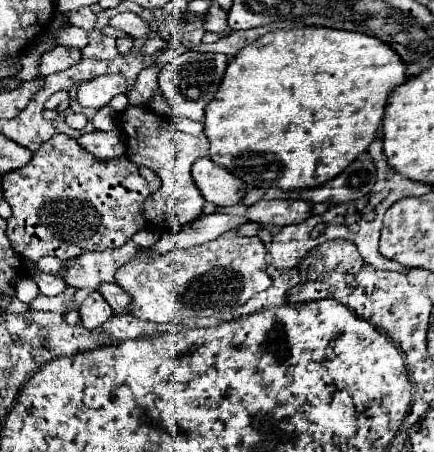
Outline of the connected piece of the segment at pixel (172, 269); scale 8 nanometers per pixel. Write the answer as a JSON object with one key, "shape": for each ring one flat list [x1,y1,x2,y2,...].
{"shape":[[229,230,207,244,153,258,145,256,145,250,139,250,131,262,117,270,115,282,133,298,129,304,131,316,149,322,179,324,195,316,231,312,253,294,267,290,273,280,265,272,265,254,267,248,257,236,247,238,239,236,237,230]]}

